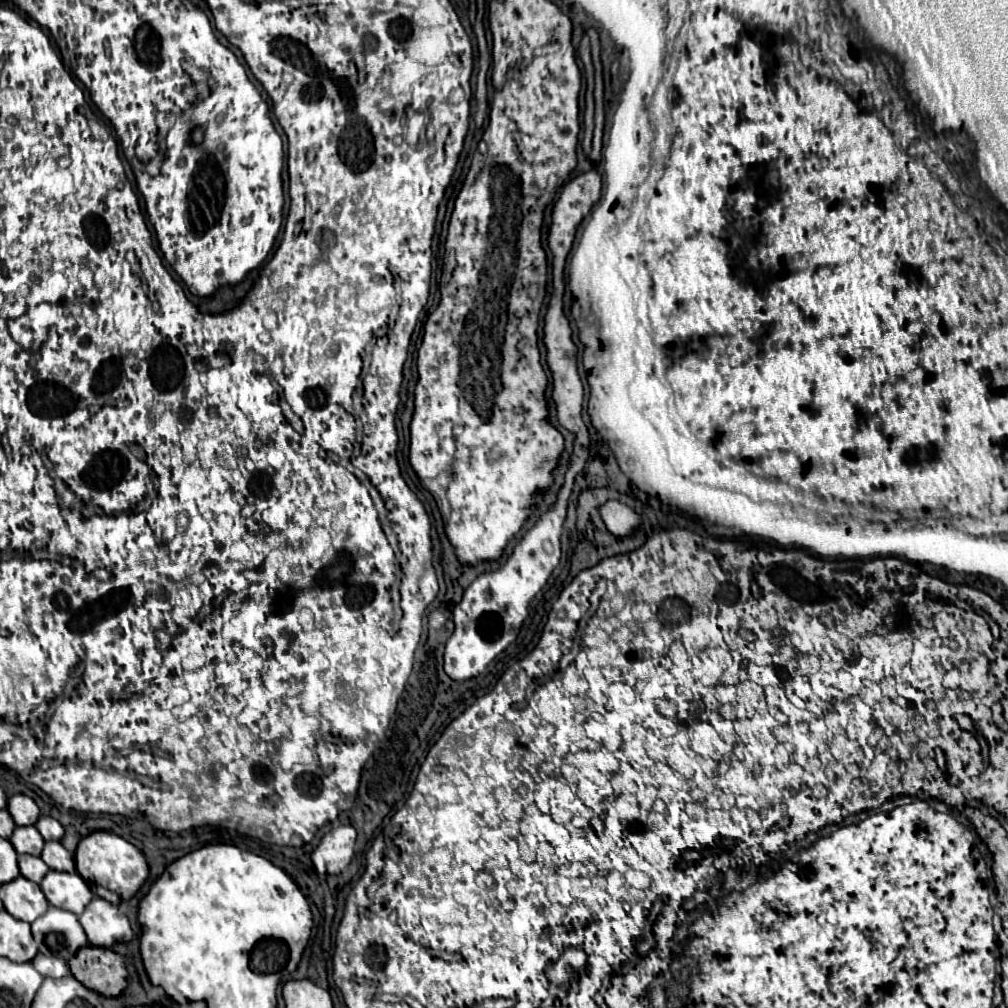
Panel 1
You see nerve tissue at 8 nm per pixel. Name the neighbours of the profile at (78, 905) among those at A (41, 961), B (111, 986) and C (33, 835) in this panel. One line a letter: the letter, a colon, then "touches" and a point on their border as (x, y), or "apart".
A: apart
B: apart
C: apart

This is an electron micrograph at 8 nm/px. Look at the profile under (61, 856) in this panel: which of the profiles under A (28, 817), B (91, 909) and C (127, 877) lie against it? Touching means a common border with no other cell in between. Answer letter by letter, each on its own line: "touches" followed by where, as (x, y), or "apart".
A: apart
B: apart
C: touches (74, 861)

